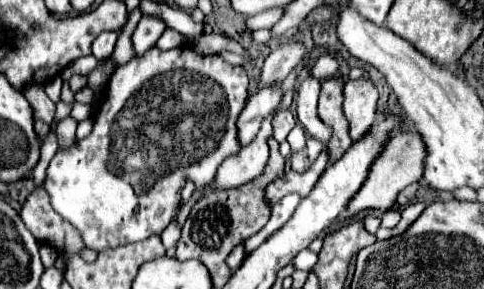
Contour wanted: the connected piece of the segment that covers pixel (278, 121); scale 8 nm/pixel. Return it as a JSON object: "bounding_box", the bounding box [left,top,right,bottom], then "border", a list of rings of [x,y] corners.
{"bounding_box":[272,110,296,142],"border":[[[280,110],[280,112],[272,118],[274,138],[276,138],[278,142],[282,142],[282,140],[288,136],[288,132],[294,128],[294,124],[296,124],[296,120],[294,120],[292,110]]]}

